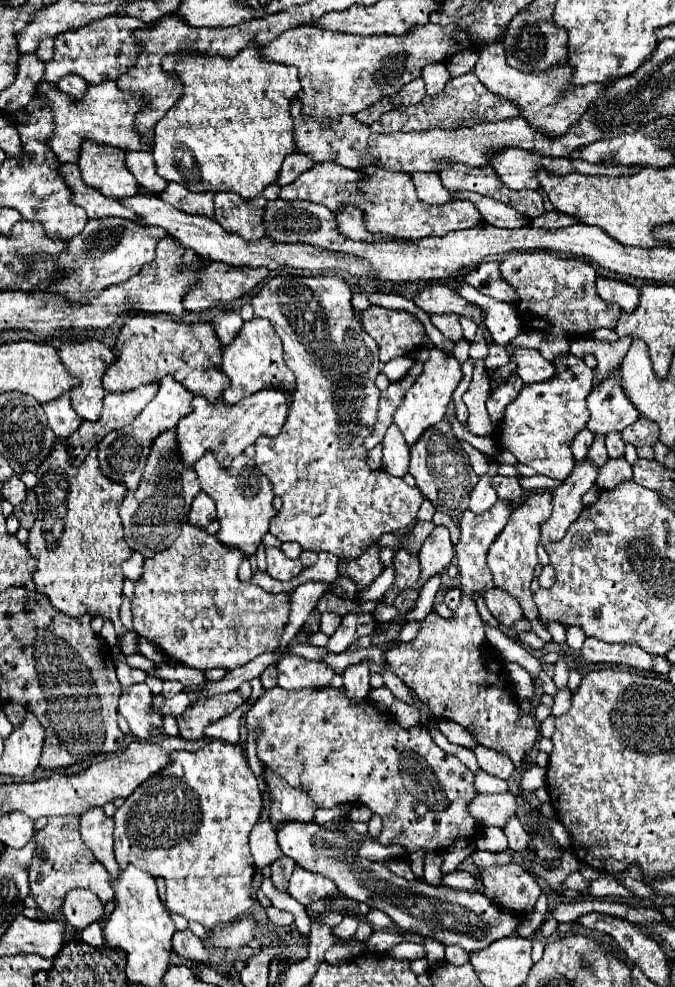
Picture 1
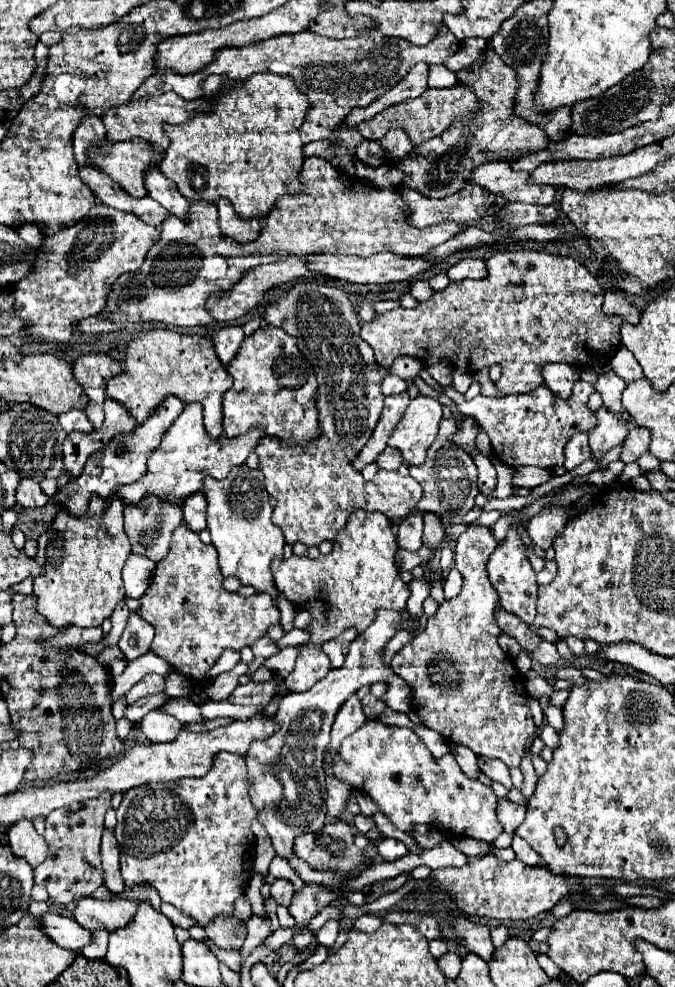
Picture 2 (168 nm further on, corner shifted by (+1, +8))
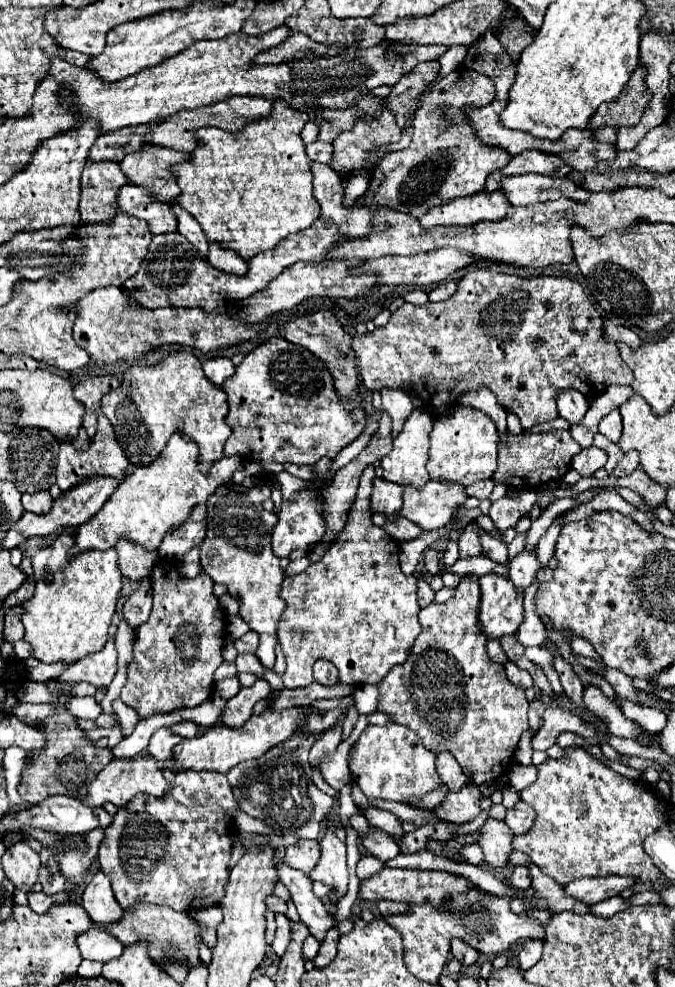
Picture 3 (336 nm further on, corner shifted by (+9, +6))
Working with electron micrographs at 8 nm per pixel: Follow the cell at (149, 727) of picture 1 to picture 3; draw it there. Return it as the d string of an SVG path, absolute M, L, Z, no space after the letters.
M160 727L158 731L154 731L154 735L150 737L150 743L148 743L148 753L158 759L158 761L166 761L172 757L172 747L176 743L180 743L182 737L180 735L174 735L170 731L170 727Z

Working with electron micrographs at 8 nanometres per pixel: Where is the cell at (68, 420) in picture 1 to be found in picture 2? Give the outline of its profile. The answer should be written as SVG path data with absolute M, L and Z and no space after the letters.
M70 411L70 413L62 413L60 419L60 425L66 433L74 433L74 431L80 431L80 433L90 433L94 431L94 427L90 425L88 417L84 411Z

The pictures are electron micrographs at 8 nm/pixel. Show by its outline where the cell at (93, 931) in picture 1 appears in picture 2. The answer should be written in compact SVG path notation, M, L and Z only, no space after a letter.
M94 931L94 941L86 945L86 949L82 949L80 955L86 957L88 961L102 961L106 955L106 947L108 947L108 931Z

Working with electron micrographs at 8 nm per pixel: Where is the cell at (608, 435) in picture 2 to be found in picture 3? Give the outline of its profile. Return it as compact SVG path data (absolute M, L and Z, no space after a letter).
M588 447L588 449L582 449L578 455L574 455L572 467L574 467L582 477L588 477L588 475L592 475L596 469L604 467L606 461L608 461L608 453L606 453L604 449Z

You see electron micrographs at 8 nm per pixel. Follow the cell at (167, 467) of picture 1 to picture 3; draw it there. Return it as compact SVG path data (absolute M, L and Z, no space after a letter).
M120 539L116 543L118 549L118 565L122 575L128 579L142 579L148 577L152 567L158 563L158 551L146 551L146 547L138 547L128 539Z

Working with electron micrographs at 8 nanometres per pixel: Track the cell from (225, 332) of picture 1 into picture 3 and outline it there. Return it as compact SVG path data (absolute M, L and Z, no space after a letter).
M208 357L204 363L204 373L214 385L222 385L224 379L228 379L234 373L234 363L230 357Z

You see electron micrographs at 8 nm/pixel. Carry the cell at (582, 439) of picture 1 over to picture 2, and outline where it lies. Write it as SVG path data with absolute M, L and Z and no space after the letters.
M578 433L574 435L568 445L566 445L566 463L564 467L568 471L576 469L582 461L590 459L590 447L588 447L588 435L586 433Z

